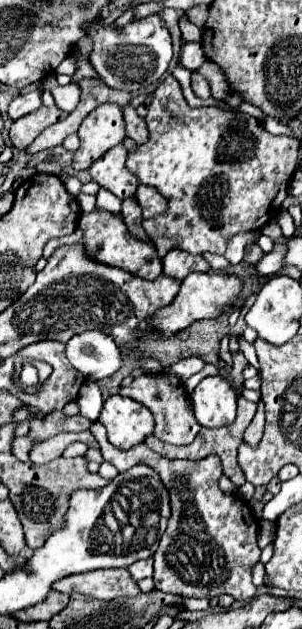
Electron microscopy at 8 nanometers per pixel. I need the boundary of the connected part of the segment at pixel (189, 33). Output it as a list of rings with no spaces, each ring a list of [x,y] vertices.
[[[185,17],[179,19],[179,27],[181,27],[181,33],[183,33],[183,41],[185,43],[199,43],[201,41],[201,29],[197,25],[193,25],[191,21],[187,21]]]

